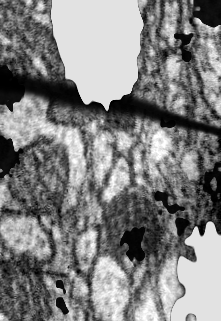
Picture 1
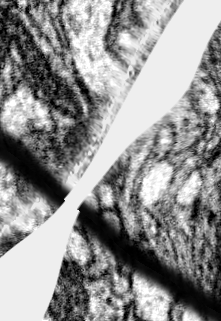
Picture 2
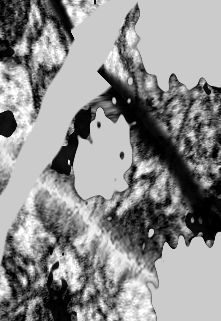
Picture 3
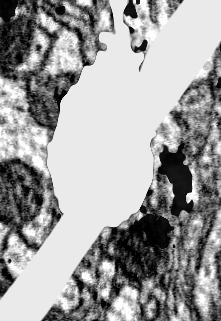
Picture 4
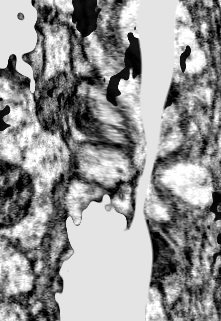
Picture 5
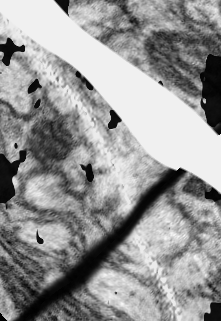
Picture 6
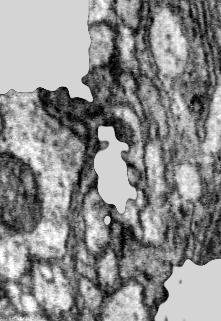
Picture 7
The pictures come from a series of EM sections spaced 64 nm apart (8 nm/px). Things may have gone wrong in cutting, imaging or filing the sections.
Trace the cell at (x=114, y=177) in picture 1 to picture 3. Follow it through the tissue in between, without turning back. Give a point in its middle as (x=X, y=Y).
(x=141, y=187)

